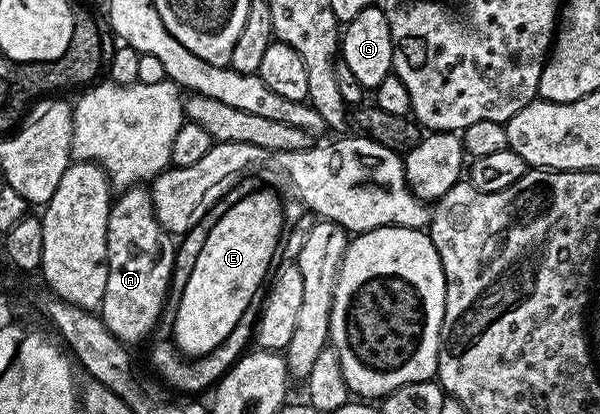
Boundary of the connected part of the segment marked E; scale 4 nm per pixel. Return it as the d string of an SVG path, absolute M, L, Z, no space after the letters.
M262 189L259 193L250 193L247 197L240 198L231 209L224 210L219 217L215 216L213 222L212 231L208 231L208 239L204 239L206 249L200 247L196 267L192 267L192 275L188 275L188 283L176 303L175 309L178 310L174 313L174 341L179 349L177 352L190 359L201 359L225 343L228 335L232 335L236 323L240 323L244 311L248 311L255 300L254 296L257 295L262 280L263 285L267 280L271 272L270 264L274 261L274 255L276 259L284 237L283 202L276 194Z

